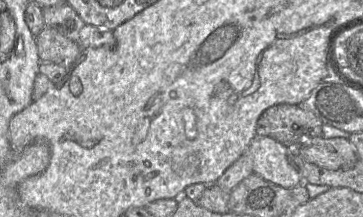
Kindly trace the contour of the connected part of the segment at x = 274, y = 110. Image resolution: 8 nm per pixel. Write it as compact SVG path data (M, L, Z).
M277 104L265 110L256 125L257 136L271 137L290 148L301 145L301 137L323 137L323 121L301 105Z

